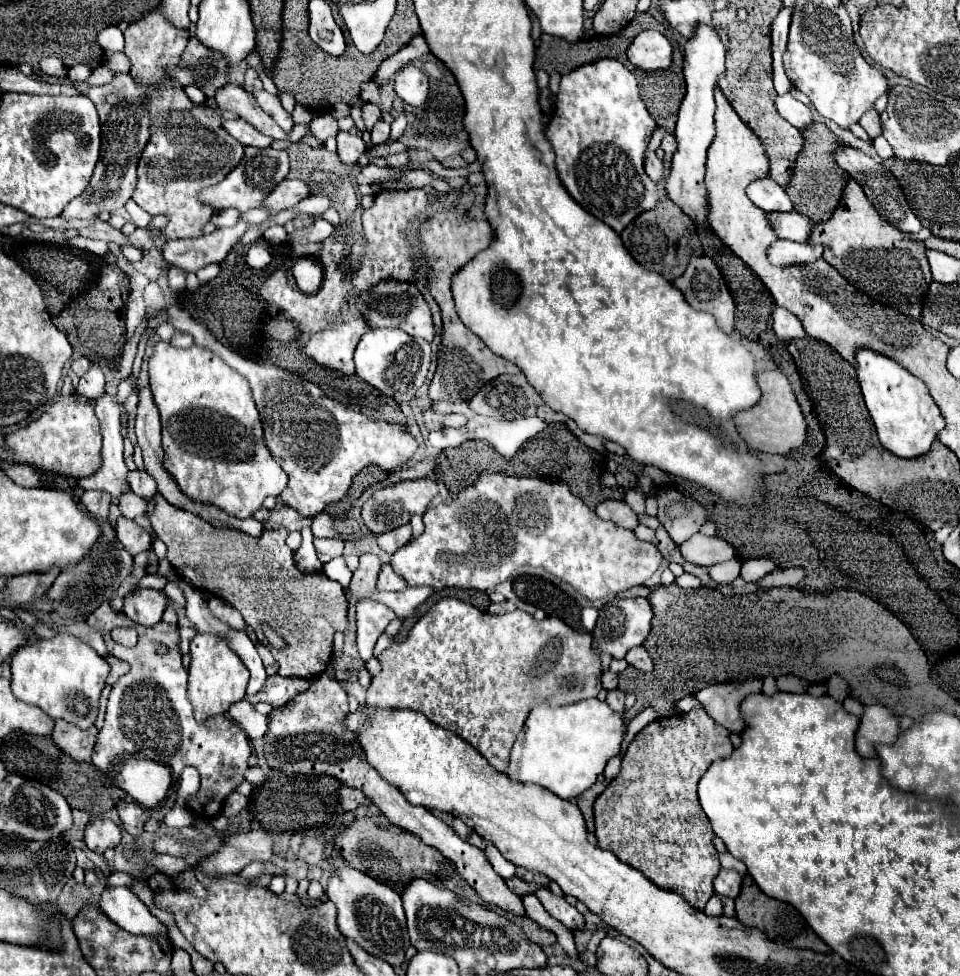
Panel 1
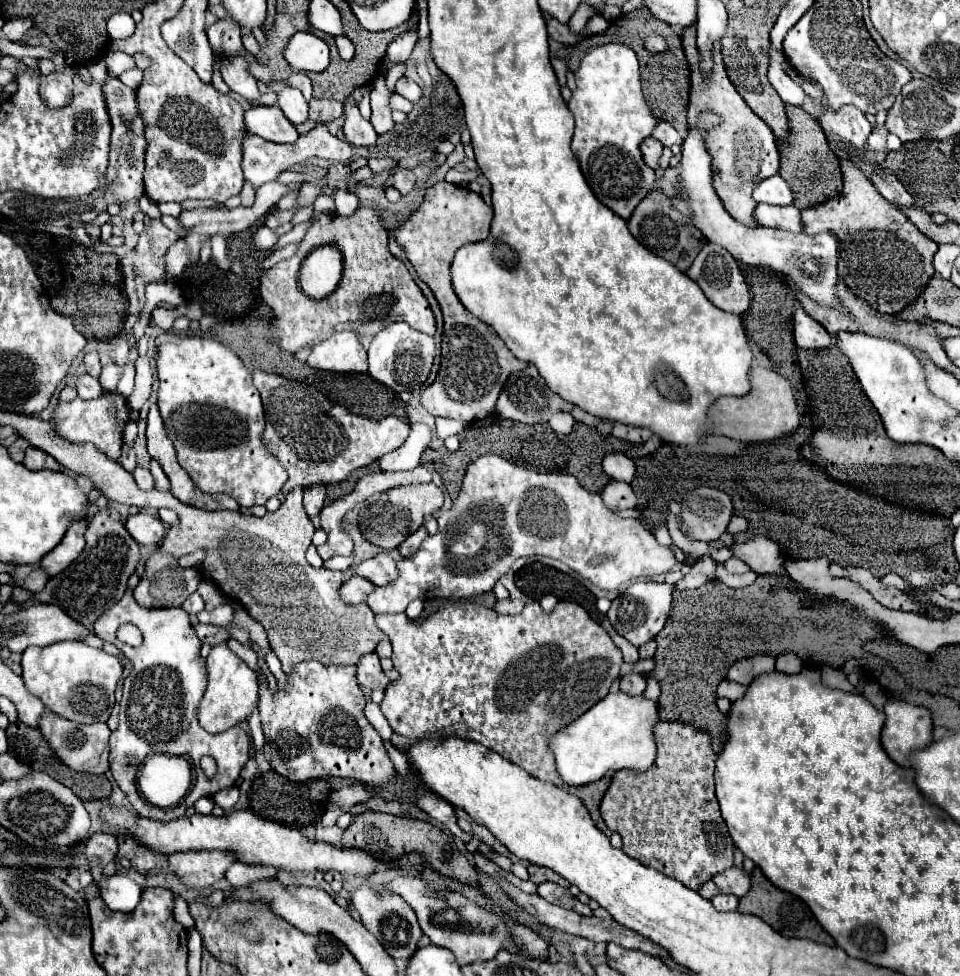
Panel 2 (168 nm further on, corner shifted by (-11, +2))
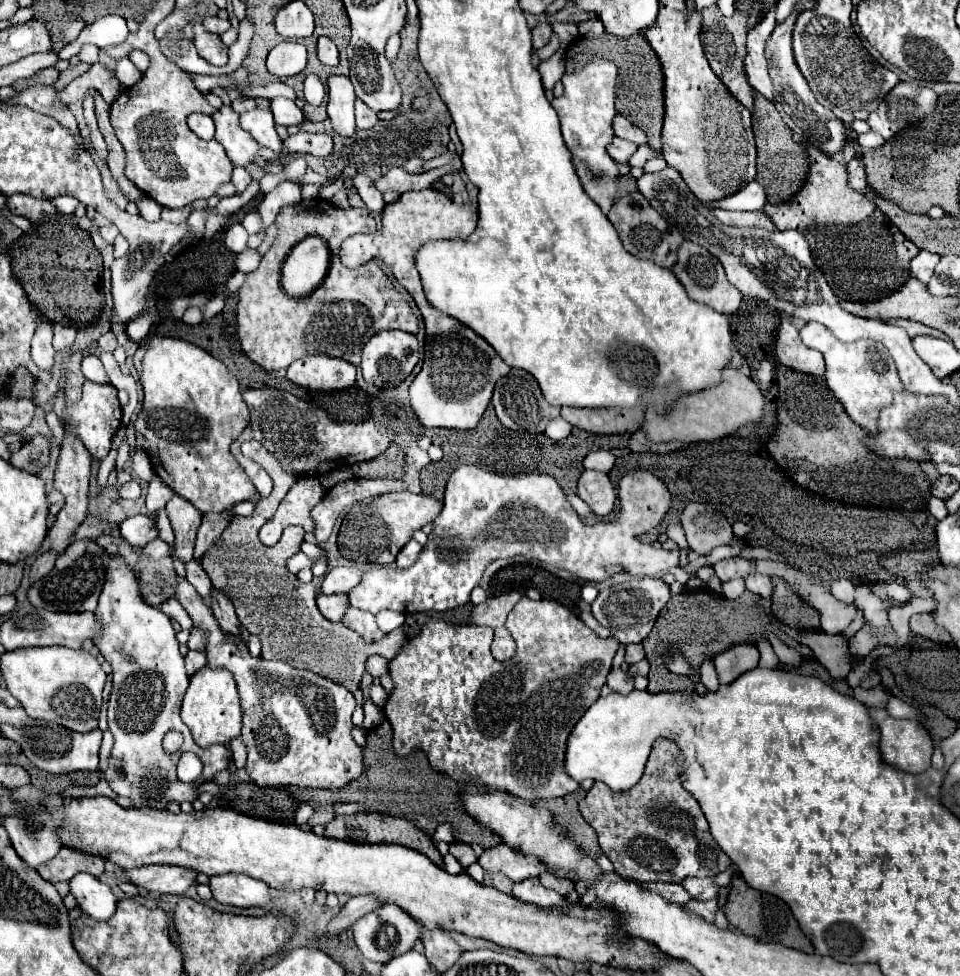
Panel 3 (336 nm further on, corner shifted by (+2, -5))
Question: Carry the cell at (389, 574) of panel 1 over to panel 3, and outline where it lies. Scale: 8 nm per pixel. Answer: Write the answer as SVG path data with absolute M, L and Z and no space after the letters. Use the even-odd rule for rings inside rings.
M334 567L326 573L320 593L324 595L334 595L334 593L350 593L352 587L358 585L362 573L356 567Z

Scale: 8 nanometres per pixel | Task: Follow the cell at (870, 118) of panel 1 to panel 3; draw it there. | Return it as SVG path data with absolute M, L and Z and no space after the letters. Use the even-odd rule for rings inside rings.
M854 157L848 165L848 185L858 191L858 193L866 193L868 191L868 183L866 183L866 173L864 173L864 163L862 159Z

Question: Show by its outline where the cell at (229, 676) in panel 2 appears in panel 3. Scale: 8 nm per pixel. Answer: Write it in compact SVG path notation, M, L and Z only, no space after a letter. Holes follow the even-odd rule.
M210 667L200 669L190 679L190 687L184 695L182 721L188 725L194 741L200 747L212 747L218 743L226 745L234 737L238 737L242 729L242 711L240 711L240 699L232 673L226 669L210 669Z

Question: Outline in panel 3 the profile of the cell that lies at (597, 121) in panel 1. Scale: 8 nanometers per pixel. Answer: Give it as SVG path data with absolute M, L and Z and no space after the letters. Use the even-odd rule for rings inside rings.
M596 57L582 71L572 75L566 73L562 77L564 95L552 101L552 107L560 117L566 147L574 155L574 167L582 181L582 187L604 213L610 211L616 199L616 187L618 187L618 175L620 175L614 159L610 159L610 155L606 153L606 145L614 137L612 119L616 115L616 107L614 107L616 75L618 71L612 61Z

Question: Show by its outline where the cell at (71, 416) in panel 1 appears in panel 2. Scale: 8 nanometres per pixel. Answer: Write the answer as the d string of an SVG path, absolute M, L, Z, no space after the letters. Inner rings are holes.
M105 394L97 400L81 400L75 398L71 402L59 402L47 420L55 434L71 444L93 444L97 450L101 450L107 458L119 460L121 456L121 444L123 444L123 428L127 420L119 420L117 416L117 396Z

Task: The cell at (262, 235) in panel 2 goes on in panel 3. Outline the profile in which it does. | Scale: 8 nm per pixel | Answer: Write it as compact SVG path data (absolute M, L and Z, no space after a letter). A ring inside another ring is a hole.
M234 223L234 225L228 227L224 243L226 243L226 247L228 247L230 251L234 251L234 253L246 251L246 249L248 249L248 247L246 247L246 241L248 241L248 233L246 233L246 229L244 229L240 223Z

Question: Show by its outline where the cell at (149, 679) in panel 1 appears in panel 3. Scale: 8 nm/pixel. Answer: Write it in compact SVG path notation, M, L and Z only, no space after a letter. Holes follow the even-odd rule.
M106 553L106 557L110 557L110 563L106 563L106 583L96 609L96 617L102 623L102 635L94 639L94 645L112 665L108 725L114 735L114 749L110 759L120 761L122 767L110 763L104 777L118 795L130 797L134 807L148 805L154 809L164 809L168 801L194 801L198 797L194 789L204 781L212 781L220 769L228 767L228 751L224 745L202 749L194 743L188 727L180 719L180 703L188 689L188 675L184 669L184 657L178 651L172 623L158 607L142 599L138 577L124 557L110 553ZM124 655L130 655L134 661L126 661ZM170 729L176 729L184 735L184 747L172 755L162 747L162 737ZM184 751L194 753L204 765L204 771L196 783L184 783L176 779L176 763ZM150 777L160 783L160 791L146 793L142 779Z

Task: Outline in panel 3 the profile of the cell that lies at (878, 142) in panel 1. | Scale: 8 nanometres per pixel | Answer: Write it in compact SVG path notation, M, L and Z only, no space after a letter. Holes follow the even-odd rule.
M868 131L868 133L860 133L858 135L858 143L862 149L874 149L874 147L880 147L884 143L884 139L876 133L876 131Z

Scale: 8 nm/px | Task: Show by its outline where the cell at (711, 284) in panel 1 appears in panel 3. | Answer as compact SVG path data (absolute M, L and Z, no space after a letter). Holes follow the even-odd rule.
M682 241L682 247L678 249L678 261L674 263L672 271L680 279L680 283L684 285L684 289L686 289L686 293L688 293L690 299L694 299L698 303L704 303L704 305L710 305L716 311L726 313L726 315L736 313L736 309L738 309L738 305L742 301L740 291L734 285L730 285L730 281L726 279L722 263L718 259L714 259L714 255L710 255L698 243Z

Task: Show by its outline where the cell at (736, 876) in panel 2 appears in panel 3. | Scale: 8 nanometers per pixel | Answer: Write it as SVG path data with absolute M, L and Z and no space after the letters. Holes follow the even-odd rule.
M688 877L680 883L692 899L698 899L698 901L708 901L708 899L716 899L716 885L714 881L708 877L708 879L696 879L696 877Z

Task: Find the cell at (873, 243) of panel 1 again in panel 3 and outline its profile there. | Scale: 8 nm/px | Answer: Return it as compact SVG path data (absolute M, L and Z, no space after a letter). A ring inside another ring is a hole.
M806 145L806 151L810 169L802 189L786 203L766 203L766 215L778 231L796 229L806 237L816 267L840 299L874 301L898 291L910 277L908 265L920 249L866 195L848 187L848 173L842 163L816 151L816 147Z

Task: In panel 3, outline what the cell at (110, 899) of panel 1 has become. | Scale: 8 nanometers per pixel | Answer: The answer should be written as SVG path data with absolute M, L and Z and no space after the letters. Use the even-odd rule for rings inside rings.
M78 873L70 879L70 893L76 897L82 913L94 917L96 921L106 921L116 911L116 897L110 887L88 873Z

